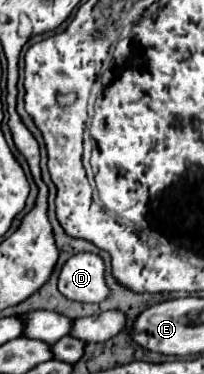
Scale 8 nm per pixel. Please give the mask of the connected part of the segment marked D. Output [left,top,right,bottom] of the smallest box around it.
[57,253,109,303]

